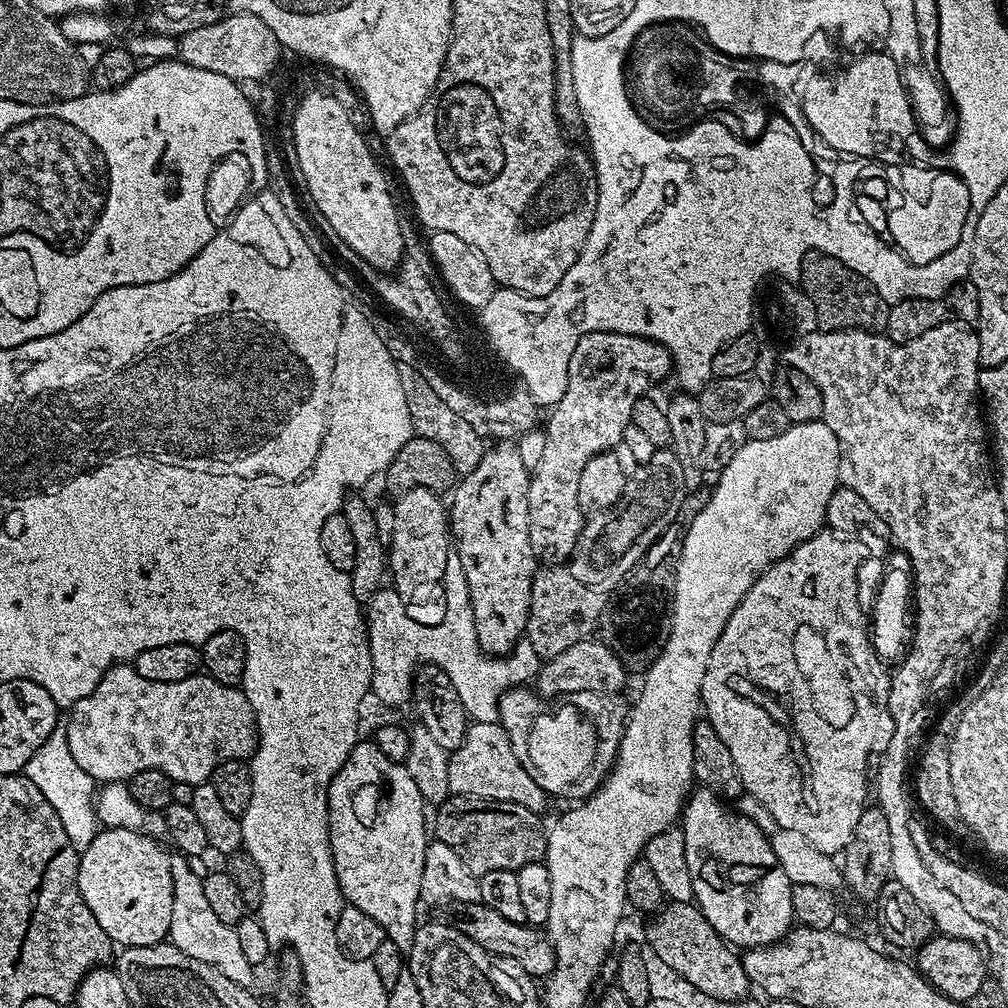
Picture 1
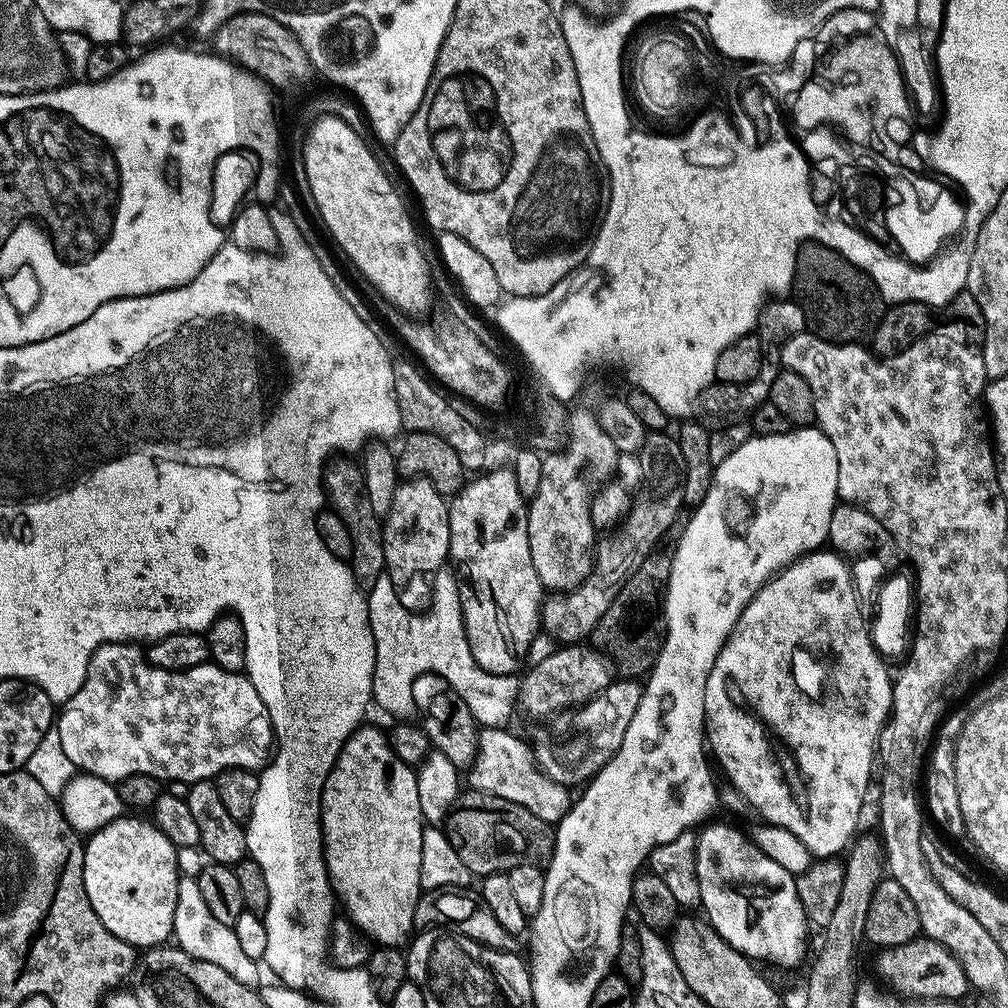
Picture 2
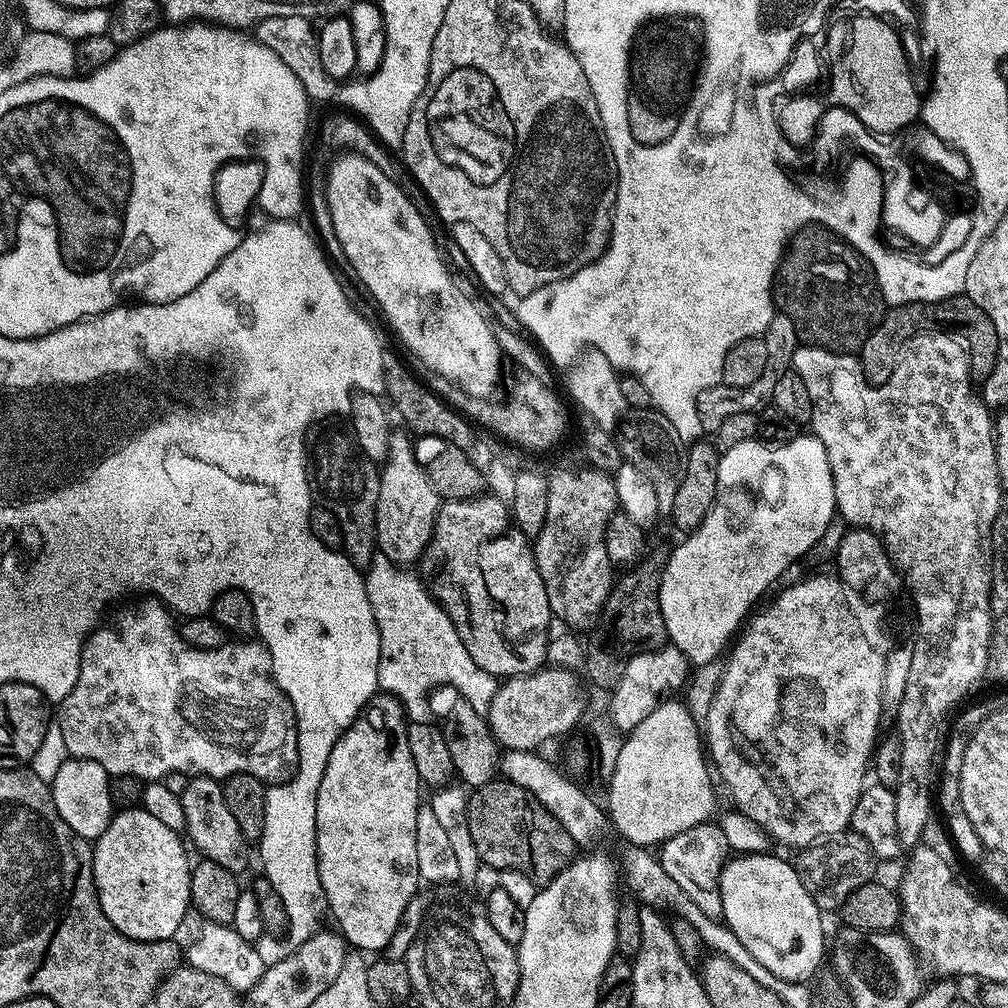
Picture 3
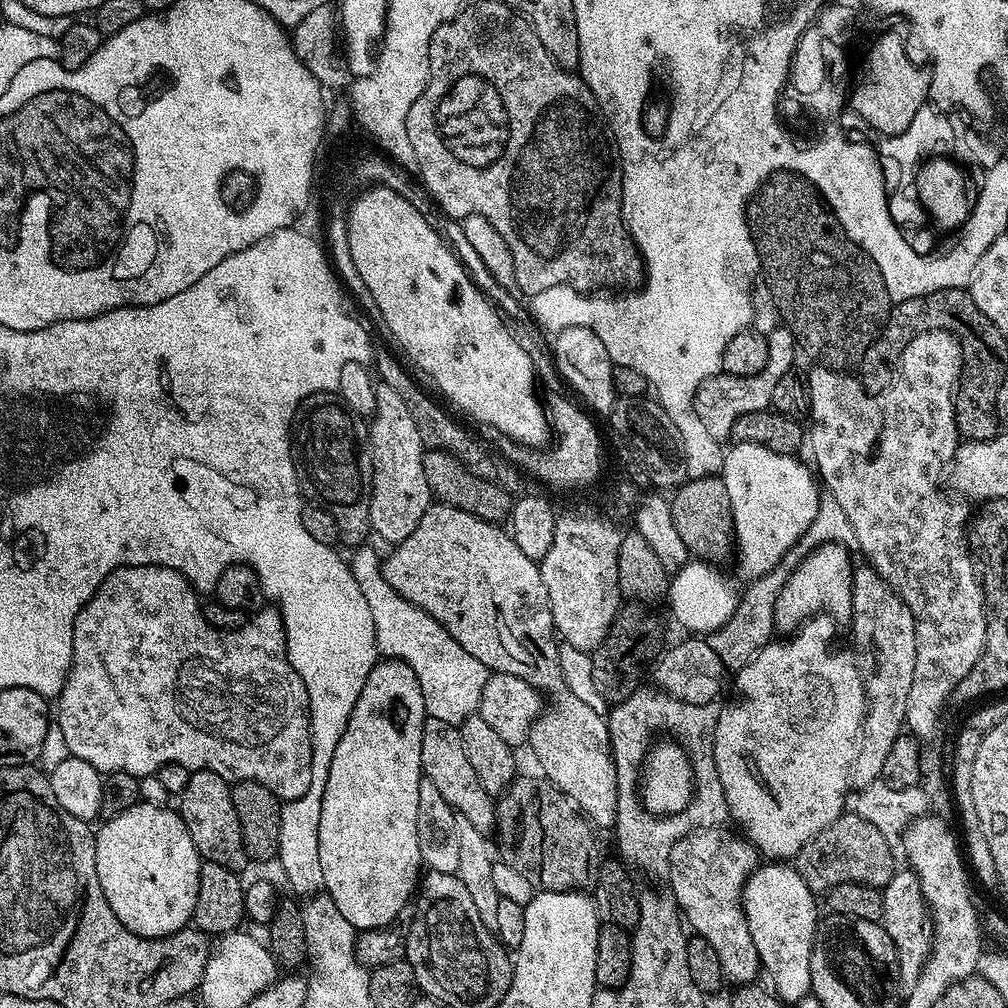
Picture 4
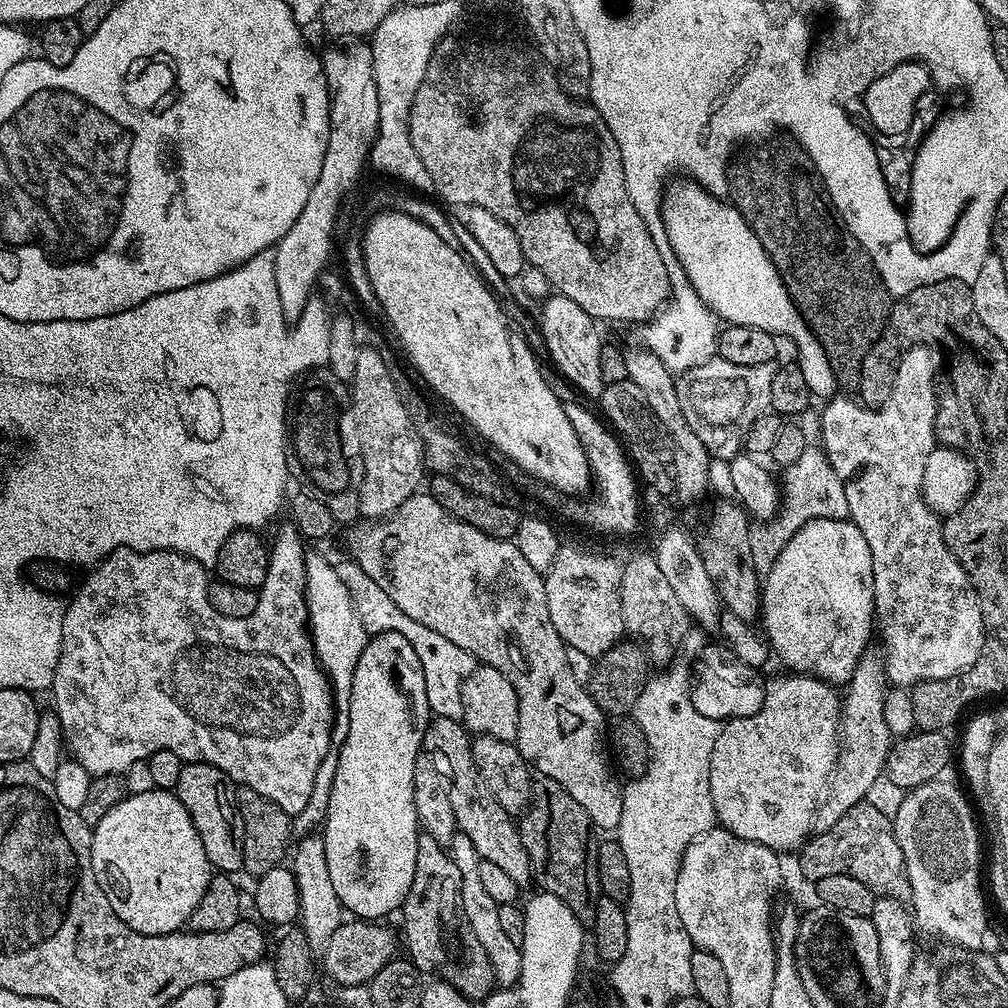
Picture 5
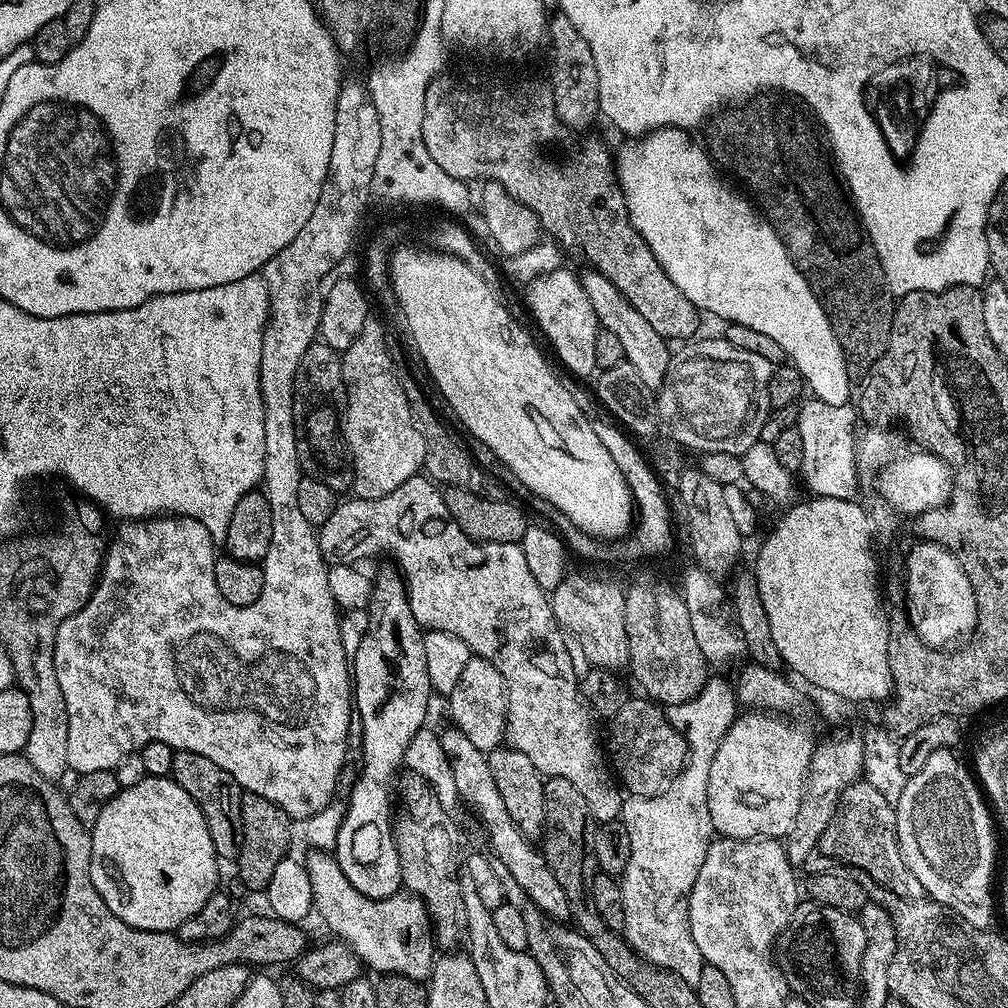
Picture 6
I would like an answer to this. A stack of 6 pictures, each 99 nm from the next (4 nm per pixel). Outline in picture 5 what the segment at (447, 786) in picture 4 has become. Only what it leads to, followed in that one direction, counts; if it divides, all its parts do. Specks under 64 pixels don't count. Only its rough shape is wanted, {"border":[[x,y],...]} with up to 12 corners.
{"border":[[460,720],[422,748],[450,780],[459,831],[515,884],[533,883],[513,813],[494,798]]}

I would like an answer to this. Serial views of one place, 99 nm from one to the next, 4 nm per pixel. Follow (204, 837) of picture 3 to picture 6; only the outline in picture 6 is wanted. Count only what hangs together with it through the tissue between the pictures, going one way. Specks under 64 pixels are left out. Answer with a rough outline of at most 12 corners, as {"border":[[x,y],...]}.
{"border":[[193,752],[173,780],[198,802],[221,861],[242,850],[241,786]]}

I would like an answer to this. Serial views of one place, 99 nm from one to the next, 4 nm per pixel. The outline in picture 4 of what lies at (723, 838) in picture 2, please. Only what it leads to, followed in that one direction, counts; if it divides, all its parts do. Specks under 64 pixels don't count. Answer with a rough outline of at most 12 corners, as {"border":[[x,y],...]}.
{"border":[[784,862],[744,884],[744,913],[785,1005],[812,991],[817,897]]}

